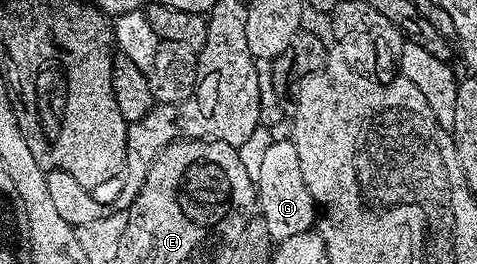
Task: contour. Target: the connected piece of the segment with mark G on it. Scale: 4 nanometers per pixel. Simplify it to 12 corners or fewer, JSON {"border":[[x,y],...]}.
{"border":[[293,140],[256,169],[256,205],[271,242],[316,225]]}

